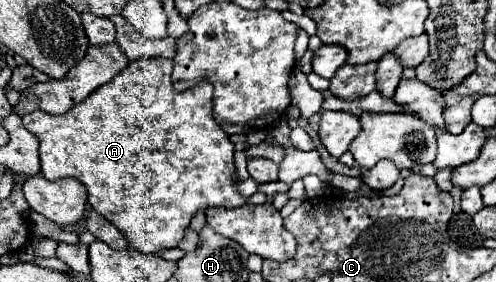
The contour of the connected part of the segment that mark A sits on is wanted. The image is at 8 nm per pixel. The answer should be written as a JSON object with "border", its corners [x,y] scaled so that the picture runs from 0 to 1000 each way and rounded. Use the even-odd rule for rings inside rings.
{"border":[[[337,206],[268,213],[244,262],[200,305],[167,369],[139,397],[107,411],[71,390],[46,411],[46,447],[79,496],[83,617],[95,638],[131,624],[159,638],[175,667],[179,723],[240,801],[240,816],[256,830],[256,851],[292,901],[353,879],[401,738],[478,738],[494,723],[494,695],[478,681],[478,660],[466,638],[474,525],[425,411],[425,291],[409,284],[381,319],[357,326],[345,291],[345,241],[349,220]]]}

